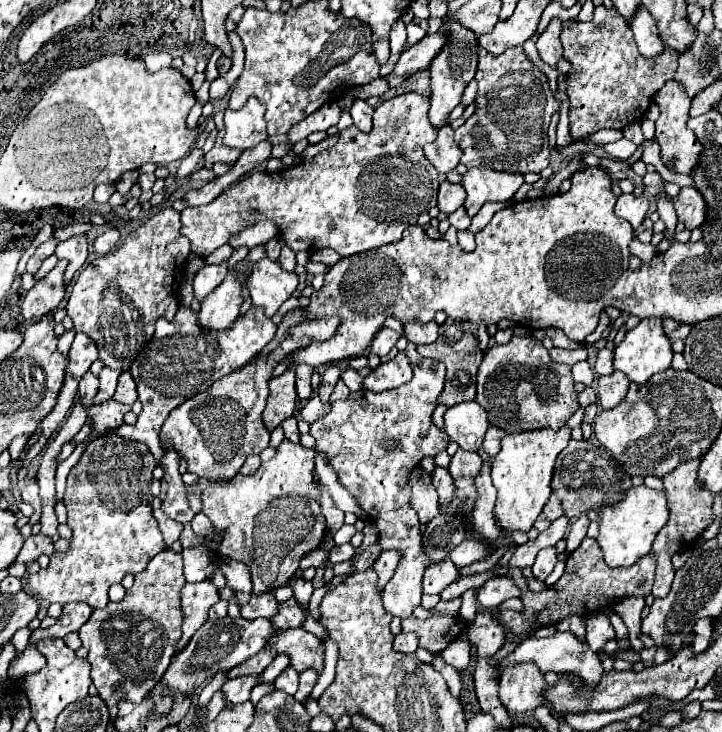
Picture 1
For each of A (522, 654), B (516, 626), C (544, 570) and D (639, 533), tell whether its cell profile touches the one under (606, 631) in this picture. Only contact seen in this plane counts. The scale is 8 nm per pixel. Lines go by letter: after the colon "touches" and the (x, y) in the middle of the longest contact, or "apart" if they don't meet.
A: touches (590, 646)
B: touches (595, 611)
C: apart
D: apart

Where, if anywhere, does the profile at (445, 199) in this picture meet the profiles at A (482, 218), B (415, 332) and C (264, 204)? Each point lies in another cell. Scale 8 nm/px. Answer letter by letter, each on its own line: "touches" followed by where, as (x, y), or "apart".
A: apart
B: apart
C: touches (437, 194)

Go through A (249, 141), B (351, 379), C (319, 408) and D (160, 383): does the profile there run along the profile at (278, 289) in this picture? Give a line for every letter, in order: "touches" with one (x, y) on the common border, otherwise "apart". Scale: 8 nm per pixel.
A: apart
B: apart
C: apart
D: touches (263, 309)

